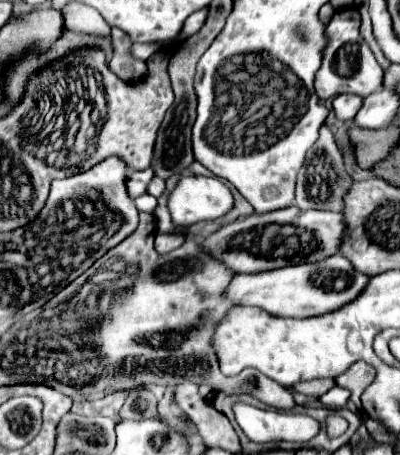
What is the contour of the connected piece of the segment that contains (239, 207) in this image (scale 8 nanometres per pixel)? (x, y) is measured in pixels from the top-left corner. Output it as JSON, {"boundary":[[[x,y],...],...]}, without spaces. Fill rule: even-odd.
{"boundary":[[[230,187],[230,191],[232,191],[232,195],[234,195],[234,207],[232,207],[232,211],[230,211],[228,215],[224,215],[224,223],[236,221],[238,217],[246,217],[246,215],[252,215],[252,213],[254,213],[252,205],[248,205],[248,201],[246,201],[234,187]]]}

